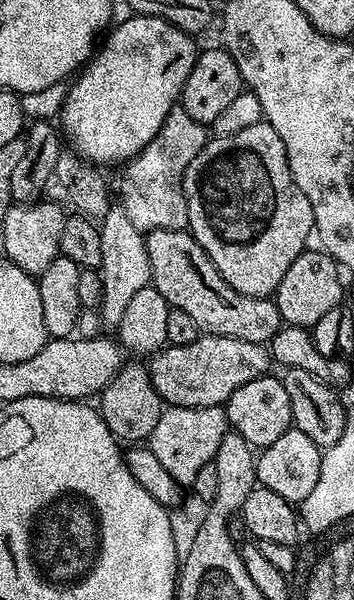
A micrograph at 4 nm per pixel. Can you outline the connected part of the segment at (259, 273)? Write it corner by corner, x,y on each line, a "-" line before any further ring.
259,122
234,136
213,137
190,160
184,173
184,195
188,209
188,230
196,243
203,248
206,256
222,272
226,284
246,296
267,298
275,295
282,276
290,269
290,264
309,245
308,237
313,237
316,221
306,200
306,192
294,184
290,164
286,160
286,148
267,122

